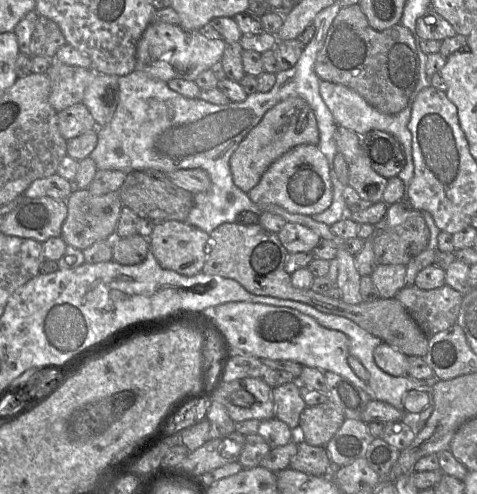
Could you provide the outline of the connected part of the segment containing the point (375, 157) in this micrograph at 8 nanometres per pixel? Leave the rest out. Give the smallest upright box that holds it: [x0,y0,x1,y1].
[361,132,406,179]

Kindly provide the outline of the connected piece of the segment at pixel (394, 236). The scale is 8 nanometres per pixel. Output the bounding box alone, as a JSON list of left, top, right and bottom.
[370,199,429,265]

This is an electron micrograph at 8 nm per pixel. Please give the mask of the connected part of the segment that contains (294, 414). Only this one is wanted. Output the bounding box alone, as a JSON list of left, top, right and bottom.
[272,381,307,433]

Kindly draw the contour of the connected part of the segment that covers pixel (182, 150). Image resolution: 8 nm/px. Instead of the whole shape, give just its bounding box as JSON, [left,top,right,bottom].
[89,1,347,234]

